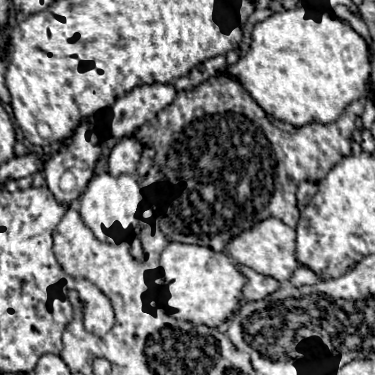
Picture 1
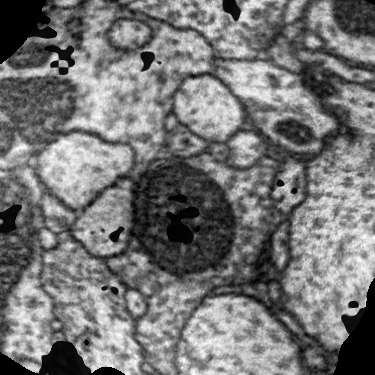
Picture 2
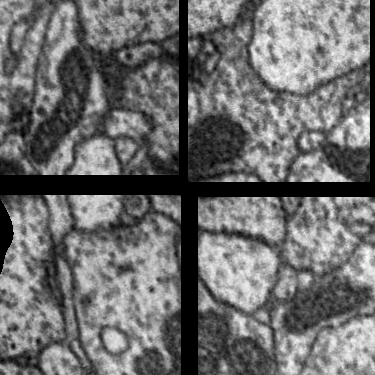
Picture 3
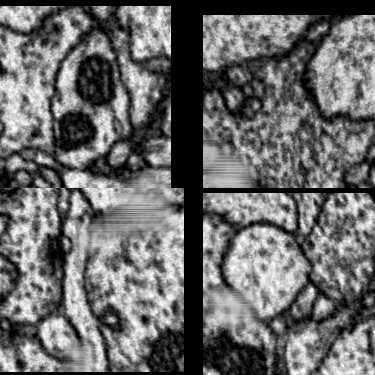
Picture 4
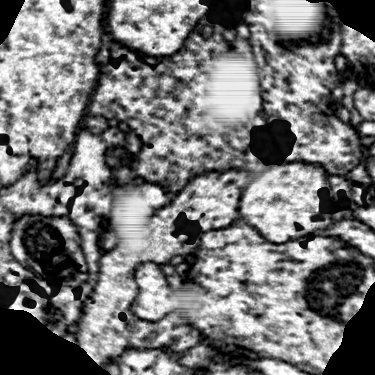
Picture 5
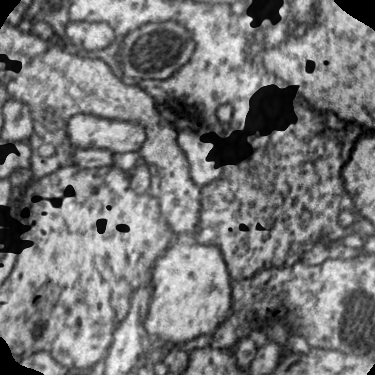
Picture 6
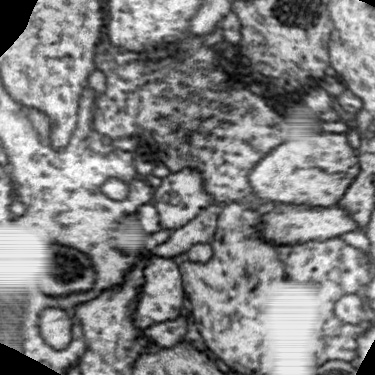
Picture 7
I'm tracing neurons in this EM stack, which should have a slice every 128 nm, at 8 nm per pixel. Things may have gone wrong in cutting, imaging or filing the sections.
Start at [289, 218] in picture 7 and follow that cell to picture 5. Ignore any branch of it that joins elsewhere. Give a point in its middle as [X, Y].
[352, 230]

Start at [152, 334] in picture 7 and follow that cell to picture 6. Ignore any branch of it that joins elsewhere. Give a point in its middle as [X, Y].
[91, 159]

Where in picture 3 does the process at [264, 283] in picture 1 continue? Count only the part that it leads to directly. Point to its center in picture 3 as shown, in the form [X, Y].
[287, 286]

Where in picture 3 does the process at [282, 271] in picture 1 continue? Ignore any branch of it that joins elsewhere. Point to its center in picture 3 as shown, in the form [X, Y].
[257, 212]

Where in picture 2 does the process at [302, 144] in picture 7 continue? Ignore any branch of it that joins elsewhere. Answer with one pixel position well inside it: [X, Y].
[76, 168]

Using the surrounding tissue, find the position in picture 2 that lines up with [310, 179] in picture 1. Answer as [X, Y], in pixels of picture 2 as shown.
[139, 305]

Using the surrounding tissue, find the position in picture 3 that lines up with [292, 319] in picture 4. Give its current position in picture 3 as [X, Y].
[278, 311]

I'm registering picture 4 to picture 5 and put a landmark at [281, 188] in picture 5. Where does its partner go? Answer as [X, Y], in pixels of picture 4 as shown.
[283, 253]

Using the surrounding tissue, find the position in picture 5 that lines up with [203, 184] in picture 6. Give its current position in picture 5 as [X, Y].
[182, 196]

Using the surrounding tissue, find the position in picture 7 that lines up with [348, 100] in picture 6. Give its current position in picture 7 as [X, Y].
[72, 55]

